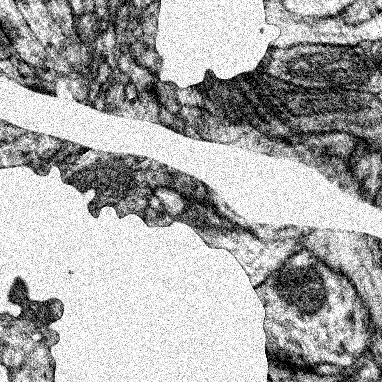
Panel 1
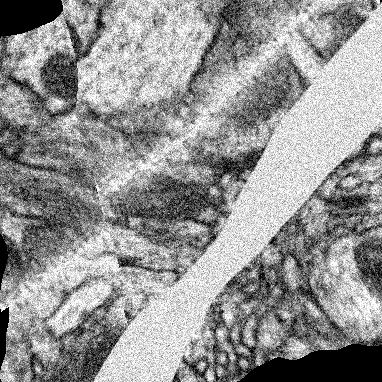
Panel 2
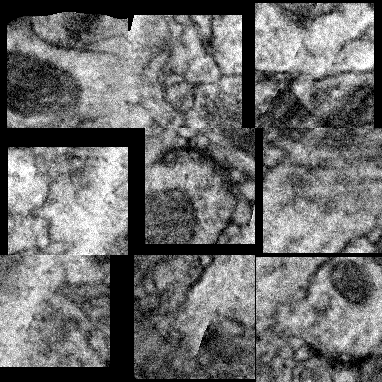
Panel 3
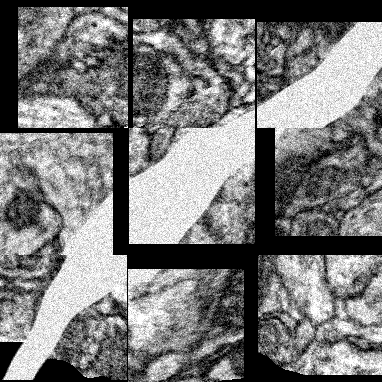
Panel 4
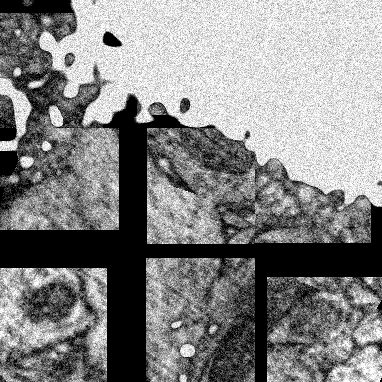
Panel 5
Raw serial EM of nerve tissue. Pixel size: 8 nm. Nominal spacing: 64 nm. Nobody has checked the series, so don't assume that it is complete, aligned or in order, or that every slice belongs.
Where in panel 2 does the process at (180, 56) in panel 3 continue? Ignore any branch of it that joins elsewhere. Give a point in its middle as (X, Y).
(230, 314)

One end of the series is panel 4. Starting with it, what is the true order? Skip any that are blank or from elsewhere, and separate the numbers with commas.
4, 5, 3, 2, 1

